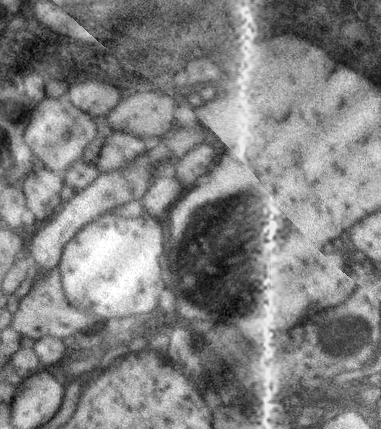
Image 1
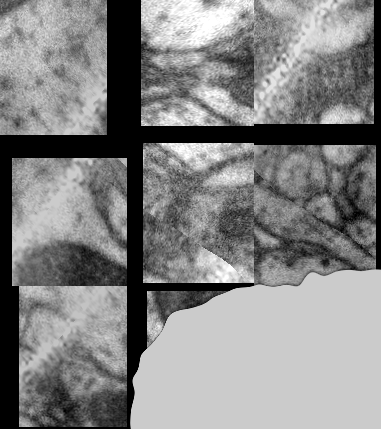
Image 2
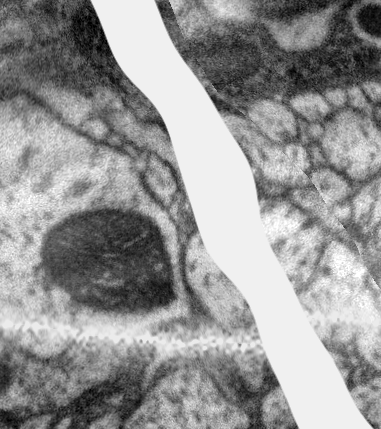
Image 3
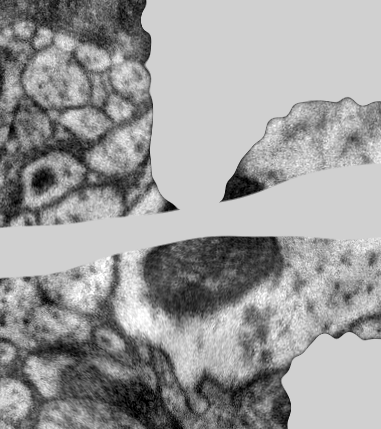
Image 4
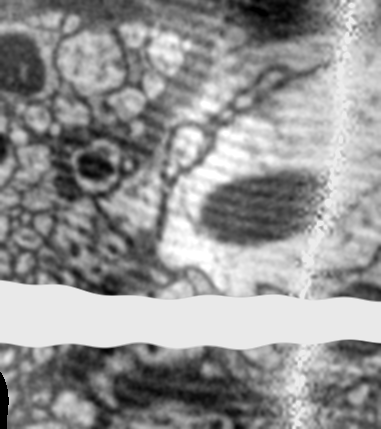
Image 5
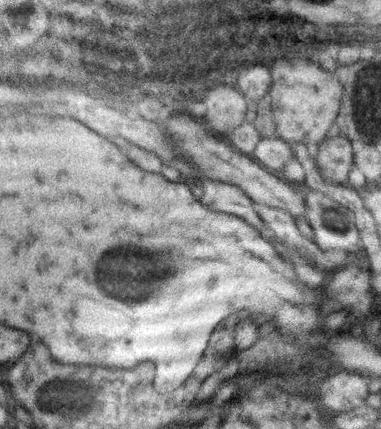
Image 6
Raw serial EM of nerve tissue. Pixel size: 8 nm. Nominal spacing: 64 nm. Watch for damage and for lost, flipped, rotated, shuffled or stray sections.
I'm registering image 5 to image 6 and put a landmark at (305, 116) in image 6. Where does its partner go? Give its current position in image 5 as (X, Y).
(93, 66)

